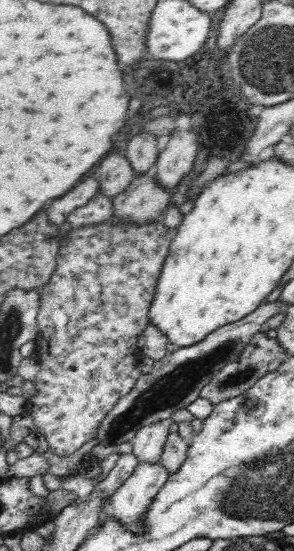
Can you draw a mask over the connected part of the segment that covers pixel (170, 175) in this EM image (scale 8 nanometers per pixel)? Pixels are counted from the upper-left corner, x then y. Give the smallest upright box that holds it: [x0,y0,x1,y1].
[152,131,196,192]

